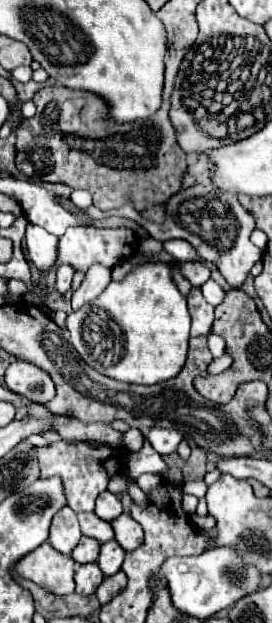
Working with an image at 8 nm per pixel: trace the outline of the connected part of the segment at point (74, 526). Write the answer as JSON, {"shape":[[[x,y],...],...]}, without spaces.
{"shape":[[[69,507],[59,509],[51,521],[51,533],[49,533],[49,543],[53,545],[53,549],[59,549],[61,553],[69,555],[79,543],[79,539],[81,531],[75,511],[71,511]]]}

